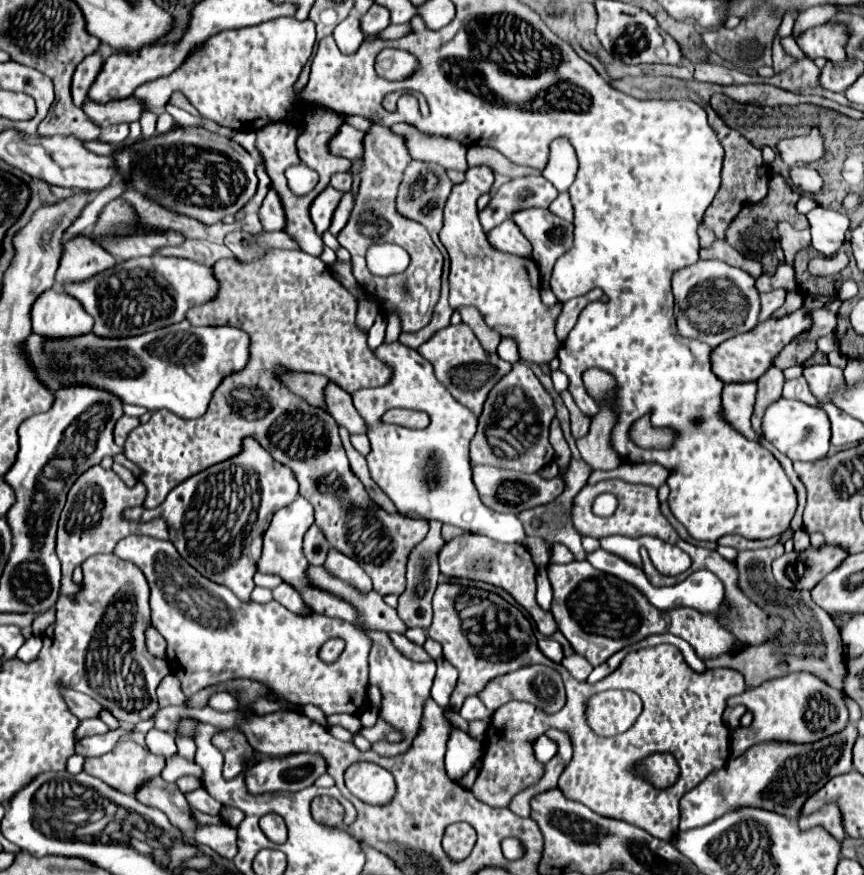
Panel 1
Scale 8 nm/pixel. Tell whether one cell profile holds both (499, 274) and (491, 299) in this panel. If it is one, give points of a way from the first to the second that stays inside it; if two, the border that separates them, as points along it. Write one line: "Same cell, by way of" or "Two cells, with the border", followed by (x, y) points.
Same cell, by way of (499, 287)

